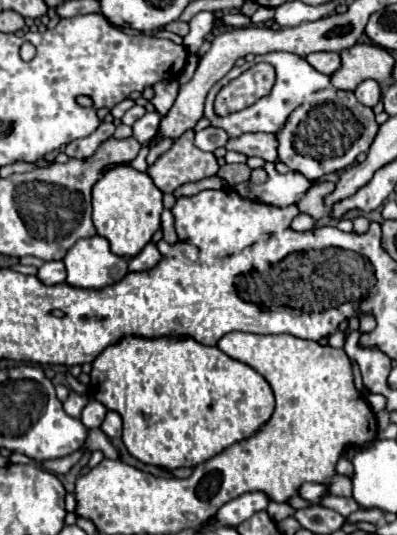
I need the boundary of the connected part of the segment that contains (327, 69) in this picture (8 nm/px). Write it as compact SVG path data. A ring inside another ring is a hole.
M310 53L306 59L314 69L318 69L320 73L326 73L326 75L332 75L340 69L338 53Z

